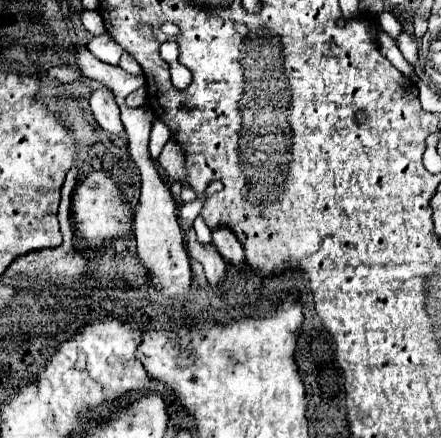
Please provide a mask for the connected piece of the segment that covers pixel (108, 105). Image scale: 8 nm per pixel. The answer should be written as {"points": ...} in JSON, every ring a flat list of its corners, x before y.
{"points":[[98,88,90,94,90,108,94,114,94,120,100,124,102,130,110,132,116,138,124,138,124,126,120,122,120,108,114,100,114,94,110,88]]}

